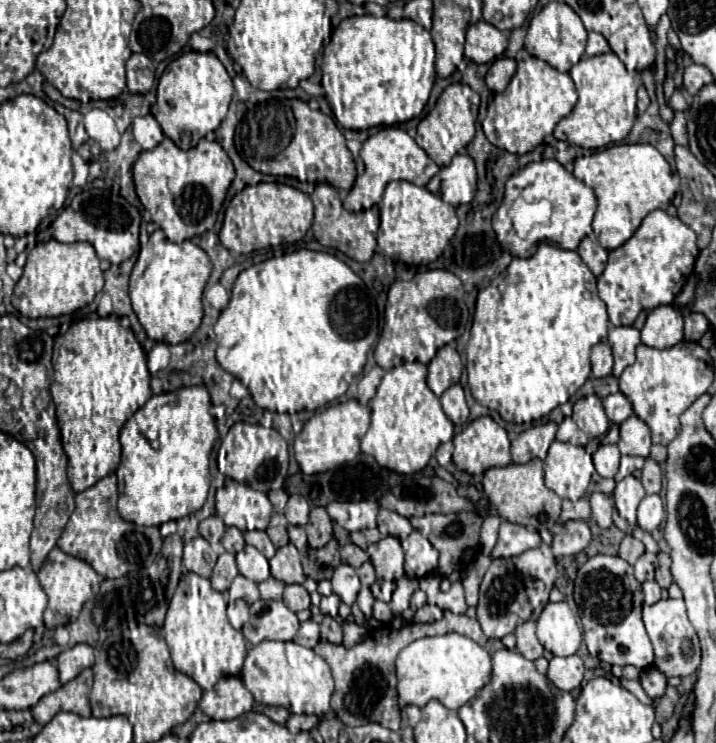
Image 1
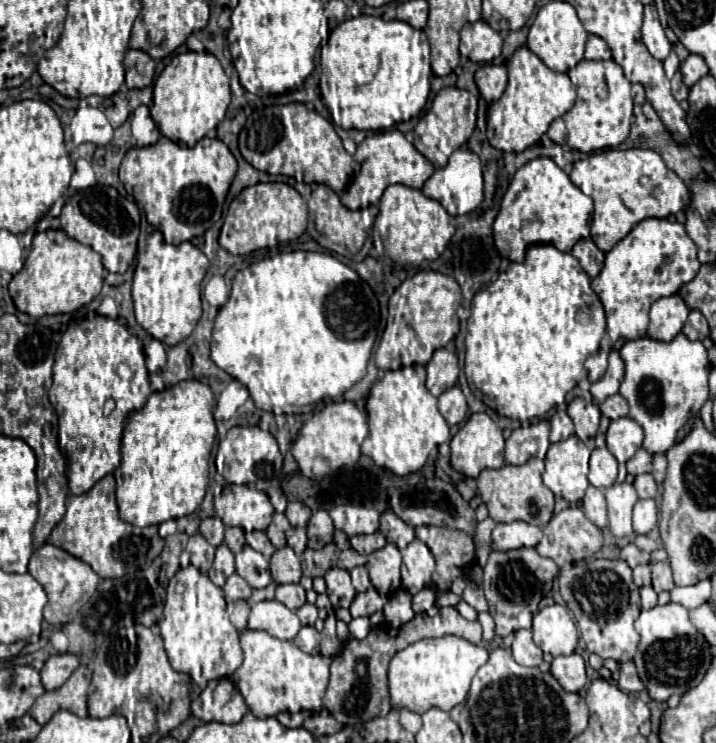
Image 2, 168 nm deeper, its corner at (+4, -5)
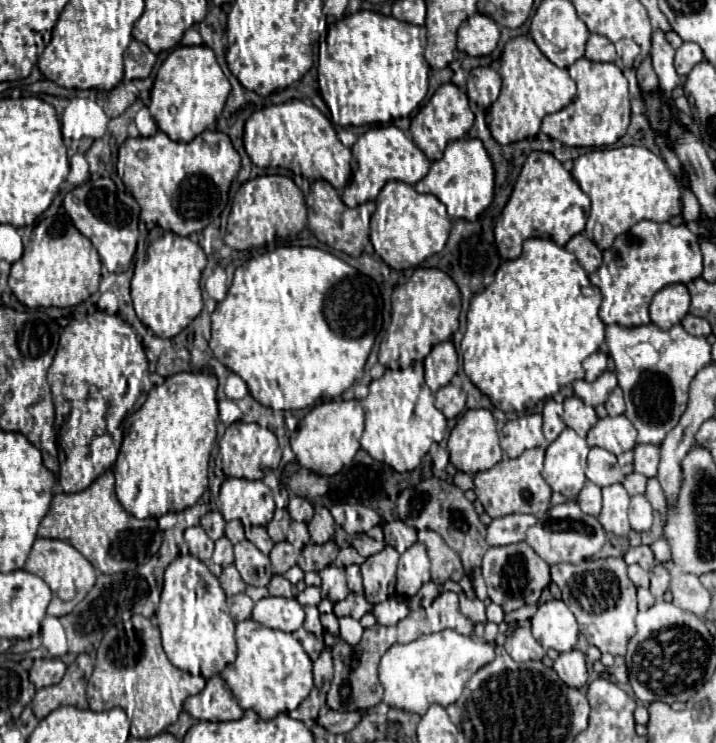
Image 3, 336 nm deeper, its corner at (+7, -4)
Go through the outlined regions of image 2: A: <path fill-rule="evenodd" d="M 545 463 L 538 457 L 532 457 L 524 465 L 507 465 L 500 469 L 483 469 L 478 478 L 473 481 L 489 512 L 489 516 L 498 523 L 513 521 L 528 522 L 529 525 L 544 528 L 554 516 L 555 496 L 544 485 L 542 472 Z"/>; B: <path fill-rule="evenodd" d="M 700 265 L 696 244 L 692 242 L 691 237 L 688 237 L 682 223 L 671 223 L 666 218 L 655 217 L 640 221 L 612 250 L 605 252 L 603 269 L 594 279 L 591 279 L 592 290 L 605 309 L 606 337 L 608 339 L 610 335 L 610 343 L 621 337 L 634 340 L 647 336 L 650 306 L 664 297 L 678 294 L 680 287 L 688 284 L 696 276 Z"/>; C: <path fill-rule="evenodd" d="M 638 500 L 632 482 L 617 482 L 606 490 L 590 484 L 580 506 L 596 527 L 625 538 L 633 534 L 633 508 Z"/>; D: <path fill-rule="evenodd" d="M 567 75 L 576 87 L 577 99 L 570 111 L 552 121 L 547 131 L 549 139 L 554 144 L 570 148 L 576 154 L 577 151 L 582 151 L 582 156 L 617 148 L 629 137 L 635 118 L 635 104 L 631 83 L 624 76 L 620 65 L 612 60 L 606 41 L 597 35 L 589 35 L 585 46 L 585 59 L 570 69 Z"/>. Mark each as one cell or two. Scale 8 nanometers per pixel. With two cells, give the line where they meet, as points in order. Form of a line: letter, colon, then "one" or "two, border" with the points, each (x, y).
A: one
B: one
C: two, border (605, 490), (604, 500), (608, 522), (607, 528)
D: two, border (585, 59), (598, 59), (611, 59)

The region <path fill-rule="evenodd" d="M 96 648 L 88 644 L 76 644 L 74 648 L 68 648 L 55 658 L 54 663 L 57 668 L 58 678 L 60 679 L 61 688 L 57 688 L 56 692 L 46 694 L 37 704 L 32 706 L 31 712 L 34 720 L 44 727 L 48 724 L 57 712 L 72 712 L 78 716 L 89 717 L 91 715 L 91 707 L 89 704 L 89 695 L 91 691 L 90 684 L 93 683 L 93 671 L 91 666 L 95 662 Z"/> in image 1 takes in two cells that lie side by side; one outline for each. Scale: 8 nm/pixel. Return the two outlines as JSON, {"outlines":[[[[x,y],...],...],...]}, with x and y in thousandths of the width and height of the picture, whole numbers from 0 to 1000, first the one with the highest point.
{"outlines":[[[[106,867],[103,872],[95,872],[77,886],[81,913],[85,921],[102,915],[119,899],[127,899],[133,891],[134,872],[123,867]]],[[[119,899],[106,913],[80,926],[78,931],[64,934],[45,950],[47,969],[61,978],[80,958],[101,958],[109,964],[124,965],[127,962],[124,935],[128,919],[130,903],[127,899]]]]}

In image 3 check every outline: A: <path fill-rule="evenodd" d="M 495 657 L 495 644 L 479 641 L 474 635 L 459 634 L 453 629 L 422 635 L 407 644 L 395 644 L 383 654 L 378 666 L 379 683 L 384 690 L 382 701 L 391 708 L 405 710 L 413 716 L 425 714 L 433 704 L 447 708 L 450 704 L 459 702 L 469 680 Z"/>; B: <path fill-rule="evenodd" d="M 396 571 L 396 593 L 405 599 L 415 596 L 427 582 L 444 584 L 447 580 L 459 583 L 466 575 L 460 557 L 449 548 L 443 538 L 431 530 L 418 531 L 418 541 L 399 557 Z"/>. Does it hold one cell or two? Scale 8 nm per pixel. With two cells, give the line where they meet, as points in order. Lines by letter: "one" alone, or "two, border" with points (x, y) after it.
A: one
B: two, border (418, 541), (424, 546), (429, 559), (431, 580)

